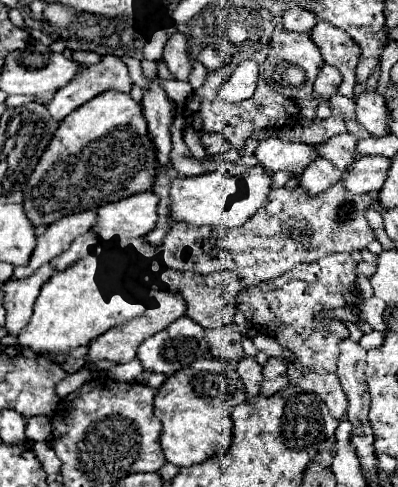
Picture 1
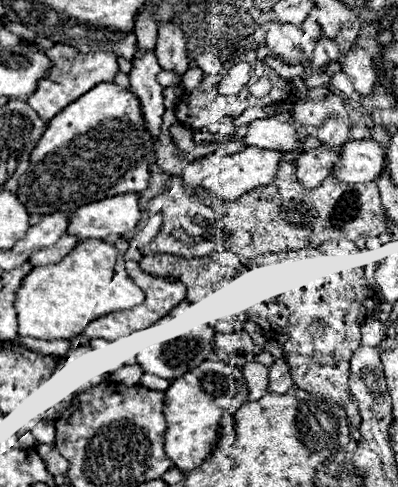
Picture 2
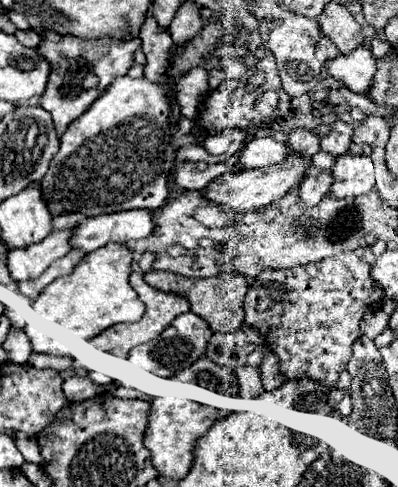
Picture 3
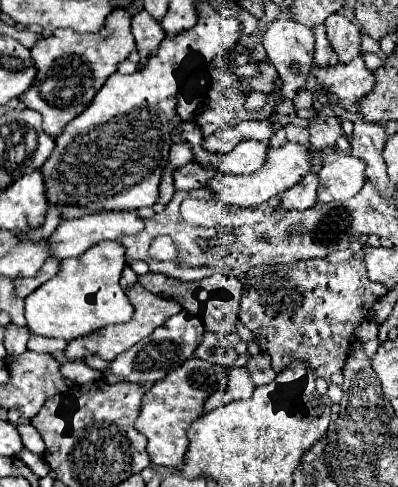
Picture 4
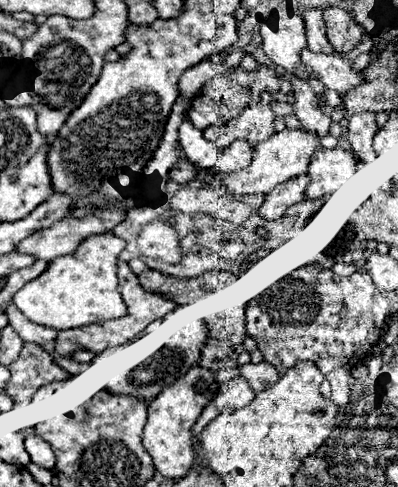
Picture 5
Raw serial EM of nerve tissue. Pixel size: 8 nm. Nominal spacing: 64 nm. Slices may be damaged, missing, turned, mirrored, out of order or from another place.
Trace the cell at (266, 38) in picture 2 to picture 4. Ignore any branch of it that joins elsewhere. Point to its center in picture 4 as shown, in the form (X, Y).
(290, 46)

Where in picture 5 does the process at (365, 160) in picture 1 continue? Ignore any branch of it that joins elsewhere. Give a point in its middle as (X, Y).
(332, 169)

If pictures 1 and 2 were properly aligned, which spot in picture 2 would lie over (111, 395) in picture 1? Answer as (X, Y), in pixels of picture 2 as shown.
(122, 399)

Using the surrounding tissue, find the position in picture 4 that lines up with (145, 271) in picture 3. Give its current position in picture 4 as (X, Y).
(138, 271)

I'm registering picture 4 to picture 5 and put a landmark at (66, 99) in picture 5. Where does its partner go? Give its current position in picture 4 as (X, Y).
(72, 107)

